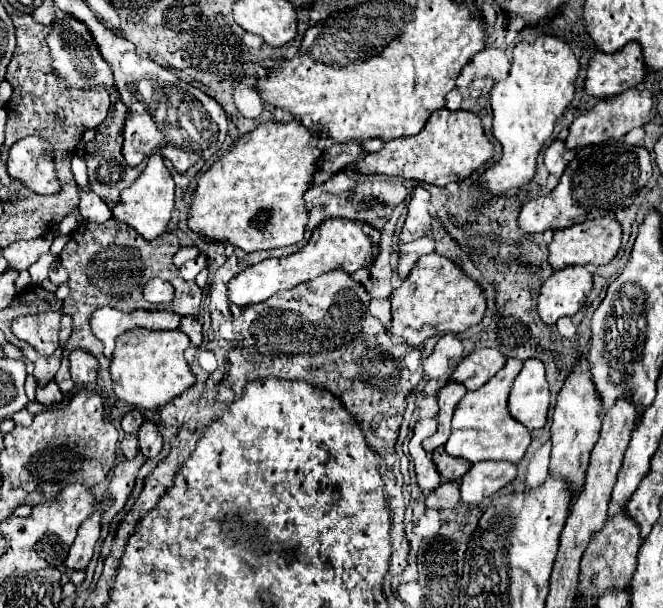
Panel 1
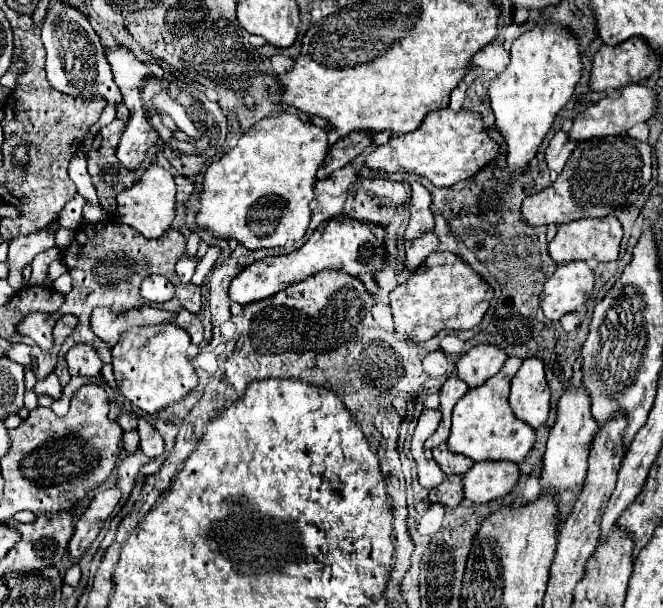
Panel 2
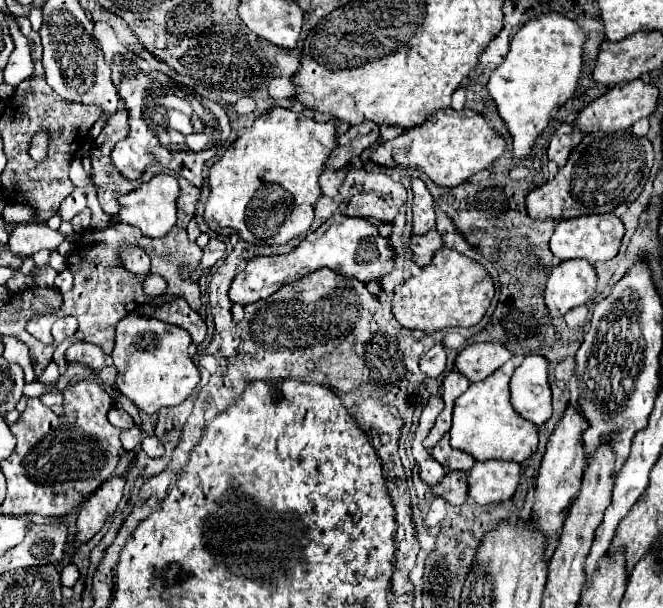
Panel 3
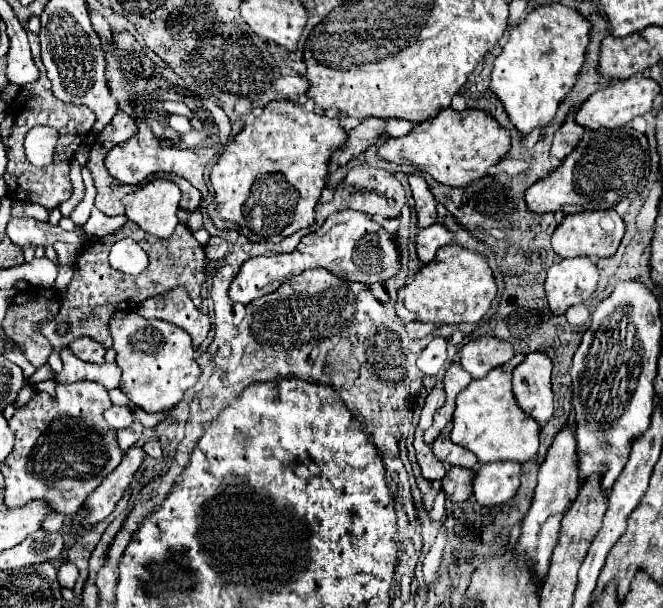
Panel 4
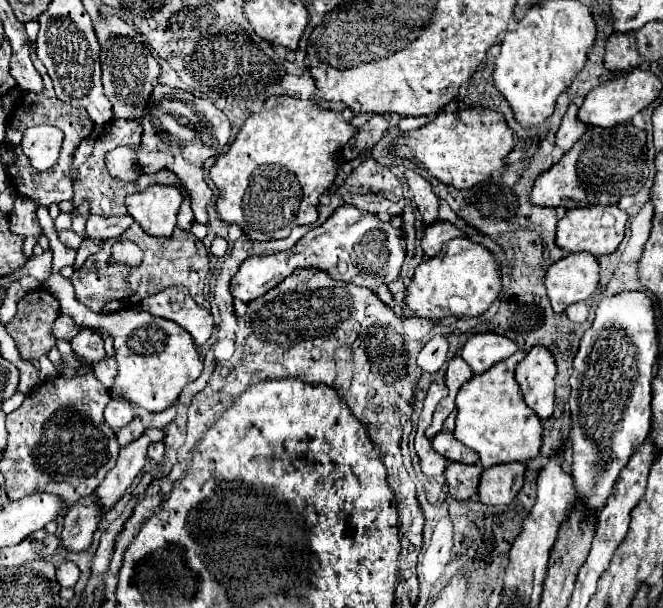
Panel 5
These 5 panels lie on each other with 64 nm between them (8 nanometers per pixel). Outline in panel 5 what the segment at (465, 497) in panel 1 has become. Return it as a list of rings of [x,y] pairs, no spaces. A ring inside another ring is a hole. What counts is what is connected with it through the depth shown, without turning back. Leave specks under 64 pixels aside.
[[[496,464],[492,468],[486,468],[478,484],[480,500],[490,506],[510,504],[522,490],[524,472],[524,464]]]

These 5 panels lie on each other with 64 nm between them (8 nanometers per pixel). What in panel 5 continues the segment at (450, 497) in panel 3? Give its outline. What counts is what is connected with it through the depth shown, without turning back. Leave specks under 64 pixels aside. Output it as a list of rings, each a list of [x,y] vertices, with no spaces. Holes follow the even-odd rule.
[[[448,464],[444,476],[448,484],[448,492],[456,500],[466,500],[476,494],[476,484],[480,482],[480,464]]]

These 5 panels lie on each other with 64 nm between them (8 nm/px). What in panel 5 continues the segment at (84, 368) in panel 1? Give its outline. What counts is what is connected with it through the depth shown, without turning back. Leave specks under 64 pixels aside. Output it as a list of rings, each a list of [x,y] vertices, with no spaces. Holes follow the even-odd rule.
[[[82,328],[72,340],[72,350],[80,356],[80,358],[86,358],[86,360],[92,360],[92,362],[98,362],[104,358],[104,344],[102,344],[102,338],[96,330],[92,328]]]

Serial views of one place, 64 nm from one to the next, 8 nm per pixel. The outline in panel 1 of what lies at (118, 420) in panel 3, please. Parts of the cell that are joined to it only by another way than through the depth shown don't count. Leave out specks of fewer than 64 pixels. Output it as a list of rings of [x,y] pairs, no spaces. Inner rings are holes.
[[[132,410],[132,412],[124,414],[124,418],[122,418],[122,430],[124,432],[138,432],[142,422],[144,422],[142,414],[138,410]]]

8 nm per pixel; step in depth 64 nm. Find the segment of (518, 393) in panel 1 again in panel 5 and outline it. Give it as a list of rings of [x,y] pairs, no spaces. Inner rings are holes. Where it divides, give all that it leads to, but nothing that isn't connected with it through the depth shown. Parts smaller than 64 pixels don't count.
[[[540,346],[532,348],[516,366],[516,380],[522,388],[524,400],[542,420],[550,418],[554,410],[554,376],[554,356]]]

